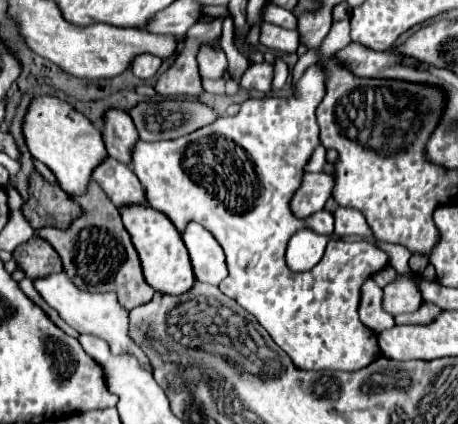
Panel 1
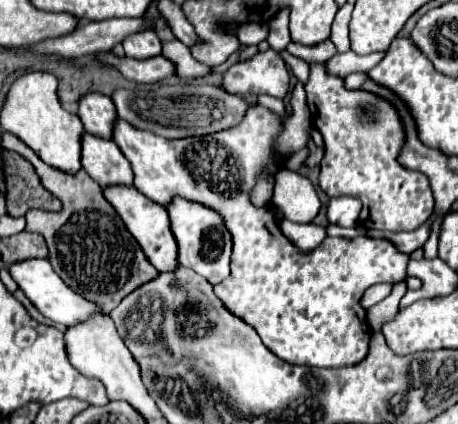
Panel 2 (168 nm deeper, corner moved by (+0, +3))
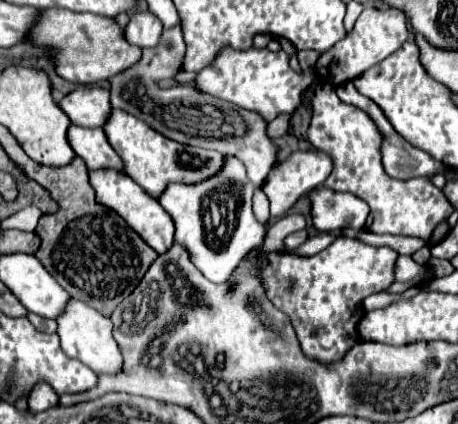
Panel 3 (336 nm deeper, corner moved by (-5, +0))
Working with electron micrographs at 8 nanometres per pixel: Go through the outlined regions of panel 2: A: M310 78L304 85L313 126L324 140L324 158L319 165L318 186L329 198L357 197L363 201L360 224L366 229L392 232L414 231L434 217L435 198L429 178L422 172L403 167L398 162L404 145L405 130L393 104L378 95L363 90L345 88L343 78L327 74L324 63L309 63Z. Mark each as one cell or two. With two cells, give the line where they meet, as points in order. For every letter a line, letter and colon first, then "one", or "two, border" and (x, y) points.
A: one

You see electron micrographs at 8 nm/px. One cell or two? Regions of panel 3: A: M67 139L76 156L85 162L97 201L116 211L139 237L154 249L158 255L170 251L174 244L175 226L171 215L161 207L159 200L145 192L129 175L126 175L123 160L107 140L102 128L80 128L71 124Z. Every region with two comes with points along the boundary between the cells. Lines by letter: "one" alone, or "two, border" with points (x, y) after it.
A: two, border (90, 172), (98, 169), (113, 169), (123, 172)

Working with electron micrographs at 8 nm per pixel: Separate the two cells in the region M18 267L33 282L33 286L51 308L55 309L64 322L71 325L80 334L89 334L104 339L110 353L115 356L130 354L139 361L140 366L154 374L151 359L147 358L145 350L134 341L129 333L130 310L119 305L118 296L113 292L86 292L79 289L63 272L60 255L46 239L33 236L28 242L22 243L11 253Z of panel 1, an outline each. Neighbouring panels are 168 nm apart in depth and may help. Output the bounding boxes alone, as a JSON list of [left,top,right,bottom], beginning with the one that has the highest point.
[[11,236,63,282],[33,273,154,374]]

